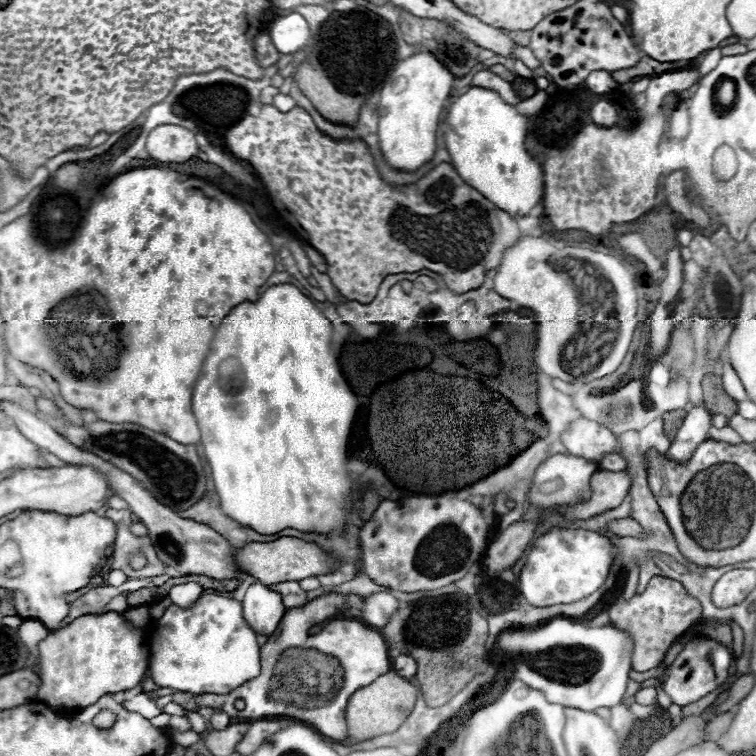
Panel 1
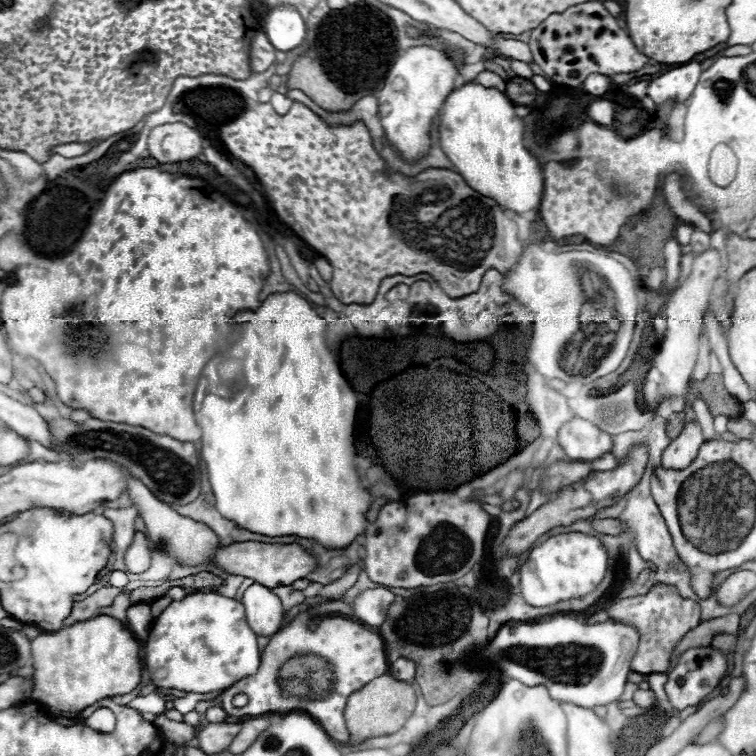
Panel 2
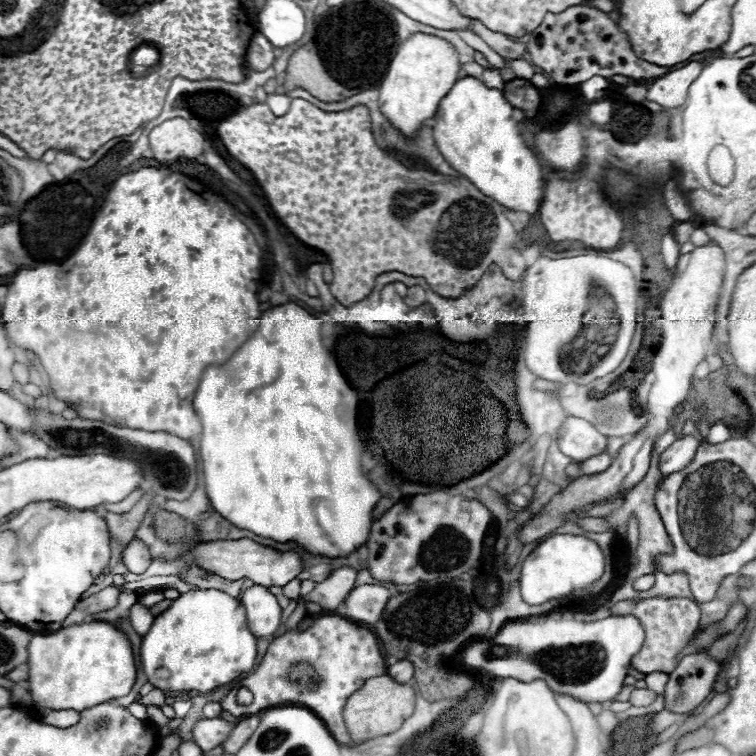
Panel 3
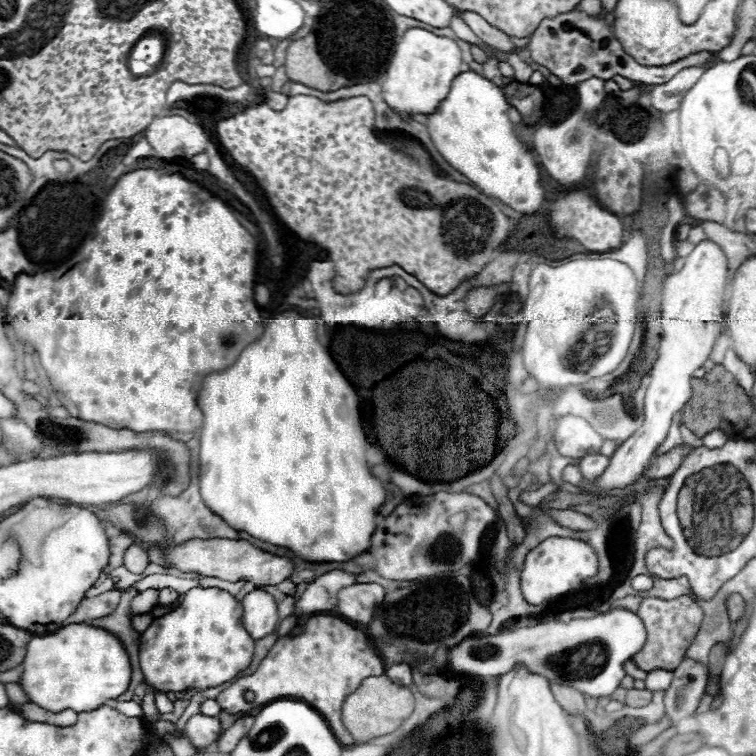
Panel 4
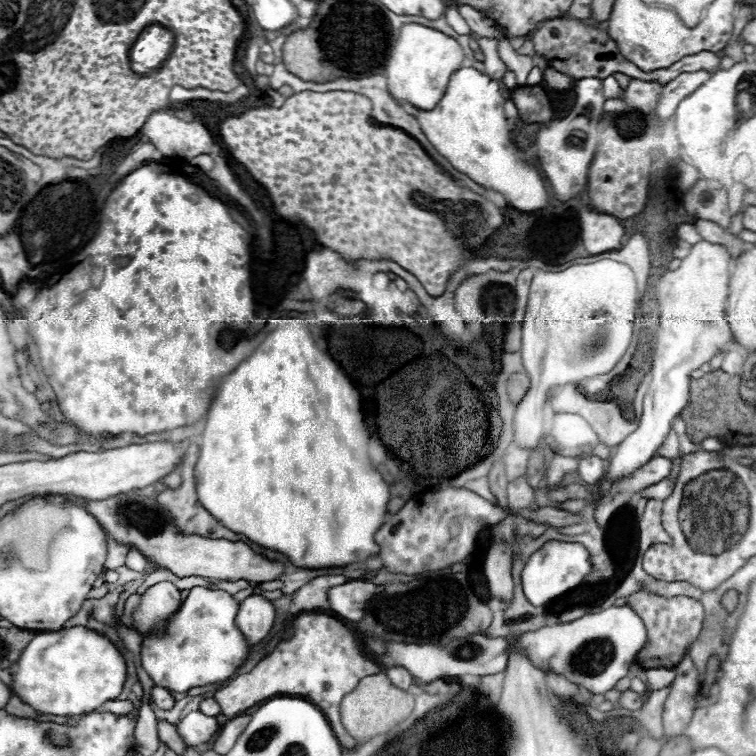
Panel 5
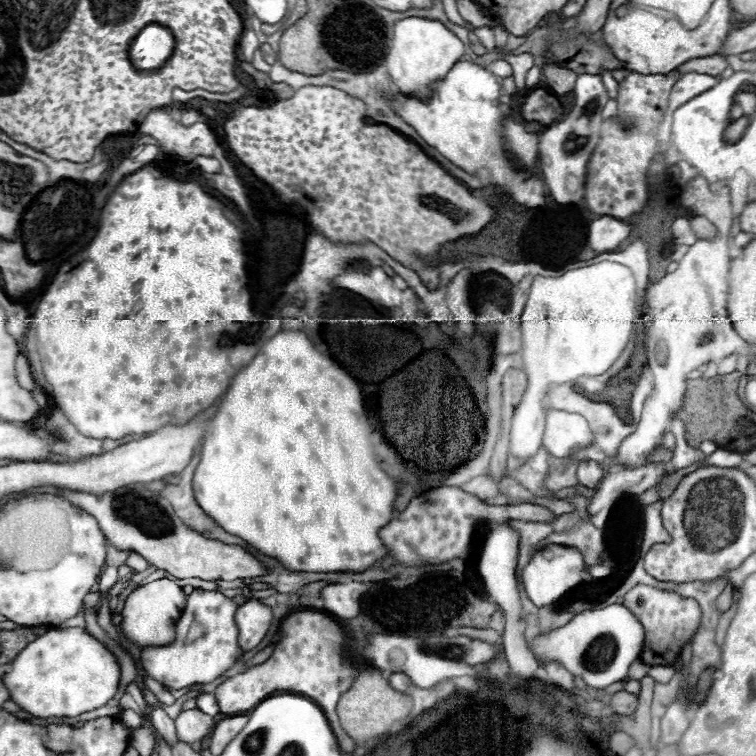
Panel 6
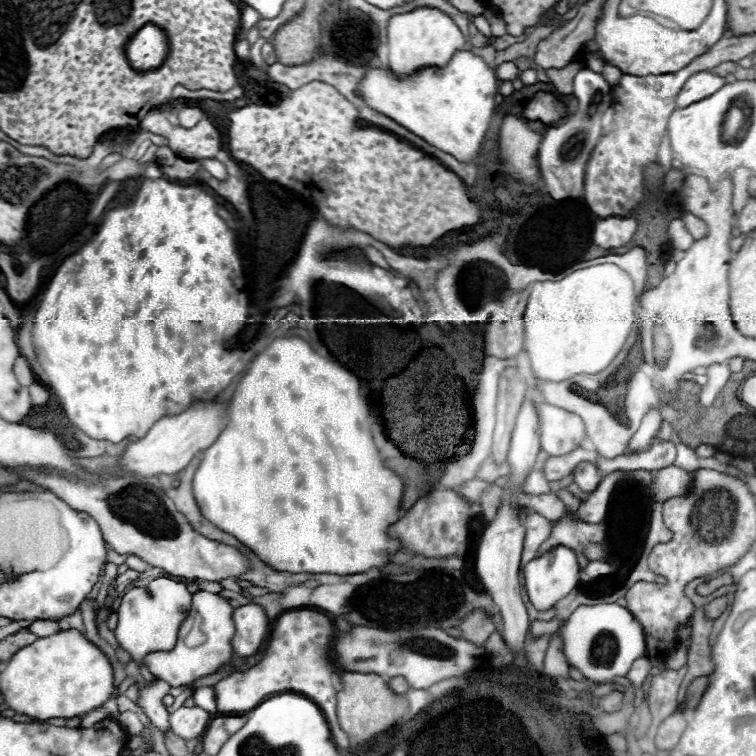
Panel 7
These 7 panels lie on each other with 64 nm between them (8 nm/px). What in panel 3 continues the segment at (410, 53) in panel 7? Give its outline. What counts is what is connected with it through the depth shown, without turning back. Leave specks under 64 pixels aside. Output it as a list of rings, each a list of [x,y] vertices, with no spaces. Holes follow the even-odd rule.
[[[414,34],[398,48],[380,84],[378,102],[382,114],[404,138],[414,138],[422,128],[424,120],[432,118],[438,112],[440,100],[450,92],[450,88],[458,80],[458,72],[460,72],[458,54],[446,40],[428,34]]]

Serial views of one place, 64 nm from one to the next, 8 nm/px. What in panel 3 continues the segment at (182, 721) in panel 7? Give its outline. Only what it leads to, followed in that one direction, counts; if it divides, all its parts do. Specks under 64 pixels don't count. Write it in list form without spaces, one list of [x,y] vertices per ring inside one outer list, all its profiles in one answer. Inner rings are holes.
[[[214,718],[214,720],[198,720],[192,728],[192,736],[194,736],[194,742],[204,750],[204,752],[210,752],[214,750],[216,746],[222,746],[230,732],[234,730],[234,724],[222,720],[222,718]]]

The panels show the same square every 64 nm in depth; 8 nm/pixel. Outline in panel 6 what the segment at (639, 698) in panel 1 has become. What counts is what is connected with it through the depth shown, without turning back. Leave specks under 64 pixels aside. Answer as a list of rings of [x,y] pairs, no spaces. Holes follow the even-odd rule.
[[[616,692],[612,696],[612,702],[610,702],[610,708],[618,714],[634,714],[638,706],[638,696],[636,694],[630,694],[630,692]]]

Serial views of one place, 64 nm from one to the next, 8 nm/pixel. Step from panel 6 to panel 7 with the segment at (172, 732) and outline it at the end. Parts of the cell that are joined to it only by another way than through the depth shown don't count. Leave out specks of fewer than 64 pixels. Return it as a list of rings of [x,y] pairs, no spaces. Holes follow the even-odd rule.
[[[156,680],[152,684],[146,684],[140,690],[140,706],[144,710],[144,714],[148,716],[148,720],[160,730],[166,732],[170,730],[170,720],[168,720],[168,712],[162,704],[162,698],[168,694],[170,684],[166,684],[164,680]]]

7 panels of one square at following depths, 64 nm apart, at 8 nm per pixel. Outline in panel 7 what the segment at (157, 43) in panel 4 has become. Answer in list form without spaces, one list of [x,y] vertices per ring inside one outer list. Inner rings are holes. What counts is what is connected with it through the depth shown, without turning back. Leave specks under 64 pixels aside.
[[[154,24],[142,26],[126,46],[126,58],[134,70],[156,70],[166,60],[160,42],[160,28]]]

